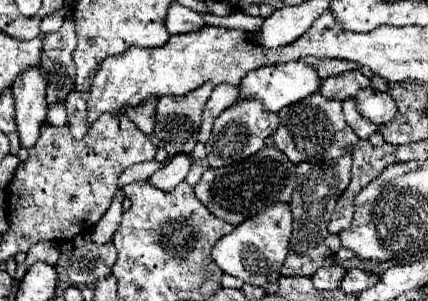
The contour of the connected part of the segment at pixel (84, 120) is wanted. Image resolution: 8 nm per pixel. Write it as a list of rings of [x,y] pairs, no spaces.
[[[72,91],[66,99],[66,109],[68,109],[68,125],[74,135],[74,139],[82,139],[88,133],[88,109],[86,109],[86,95],[84,93]]]

